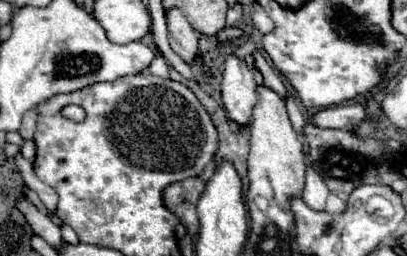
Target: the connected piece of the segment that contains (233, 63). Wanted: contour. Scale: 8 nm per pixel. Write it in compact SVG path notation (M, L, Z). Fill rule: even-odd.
M229 55L223 69L221 81L221 95L225 103L227 117L237 123L249 123L253 105L255 105L255 77L253 69L247 65L245 59L237 55Z

